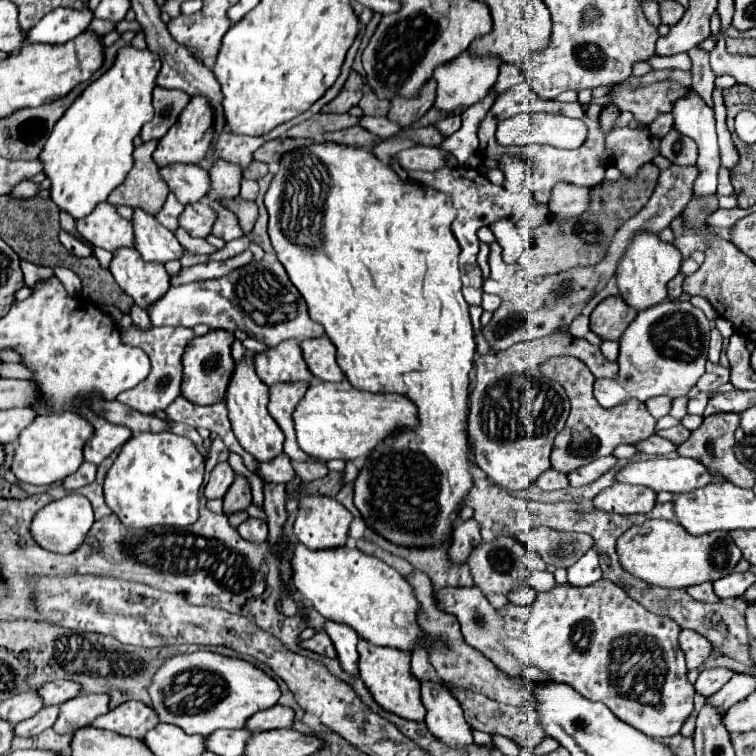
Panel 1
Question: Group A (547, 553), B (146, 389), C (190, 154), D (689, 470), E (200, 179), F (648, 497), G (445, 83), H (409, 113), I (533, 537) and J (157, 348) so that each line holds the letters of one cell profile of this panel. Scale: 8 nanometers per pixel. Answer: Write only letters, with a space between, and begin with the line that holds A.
A I
B J
C
D
E
F
G
H

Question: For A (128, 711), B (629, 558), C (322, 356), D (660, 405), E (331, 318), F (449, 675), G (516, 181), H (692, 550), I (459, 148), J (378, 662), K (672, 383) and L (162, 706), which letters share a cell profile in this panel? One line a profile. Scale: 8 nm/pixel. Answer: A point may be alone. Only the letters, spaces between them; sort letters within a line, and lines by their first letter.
A
B H
C
D
E
F
G
I
J
K
L

